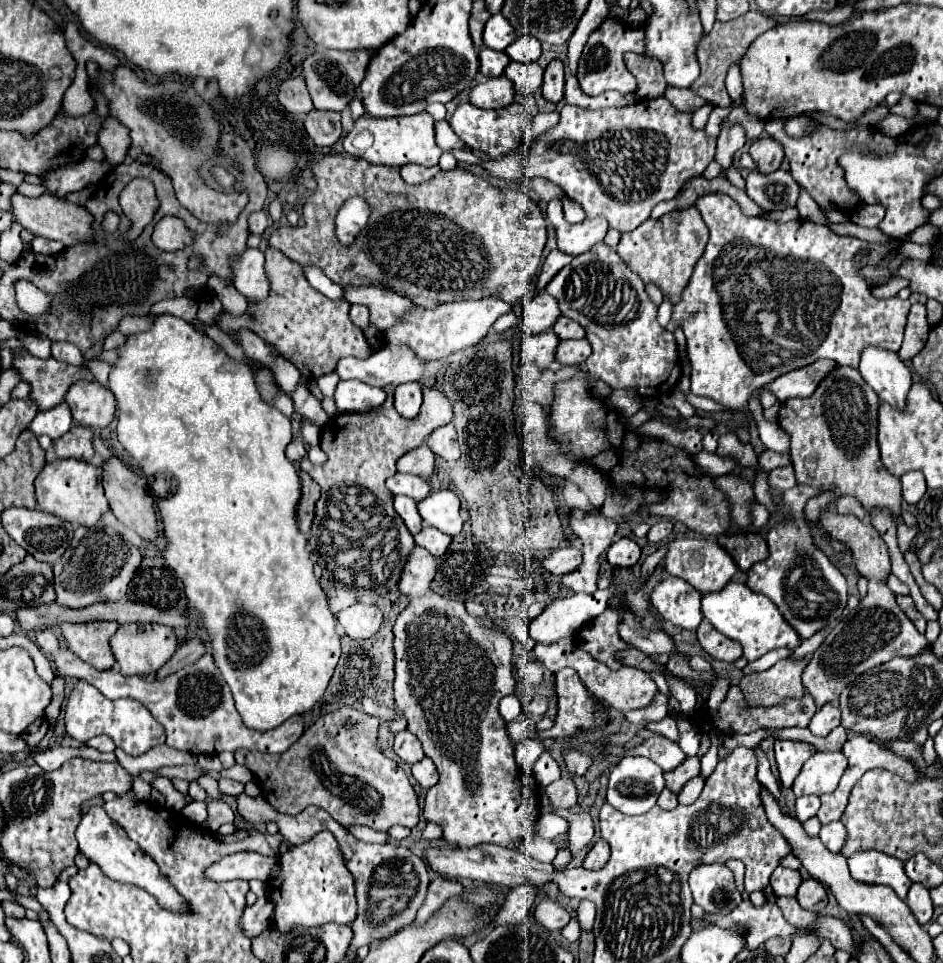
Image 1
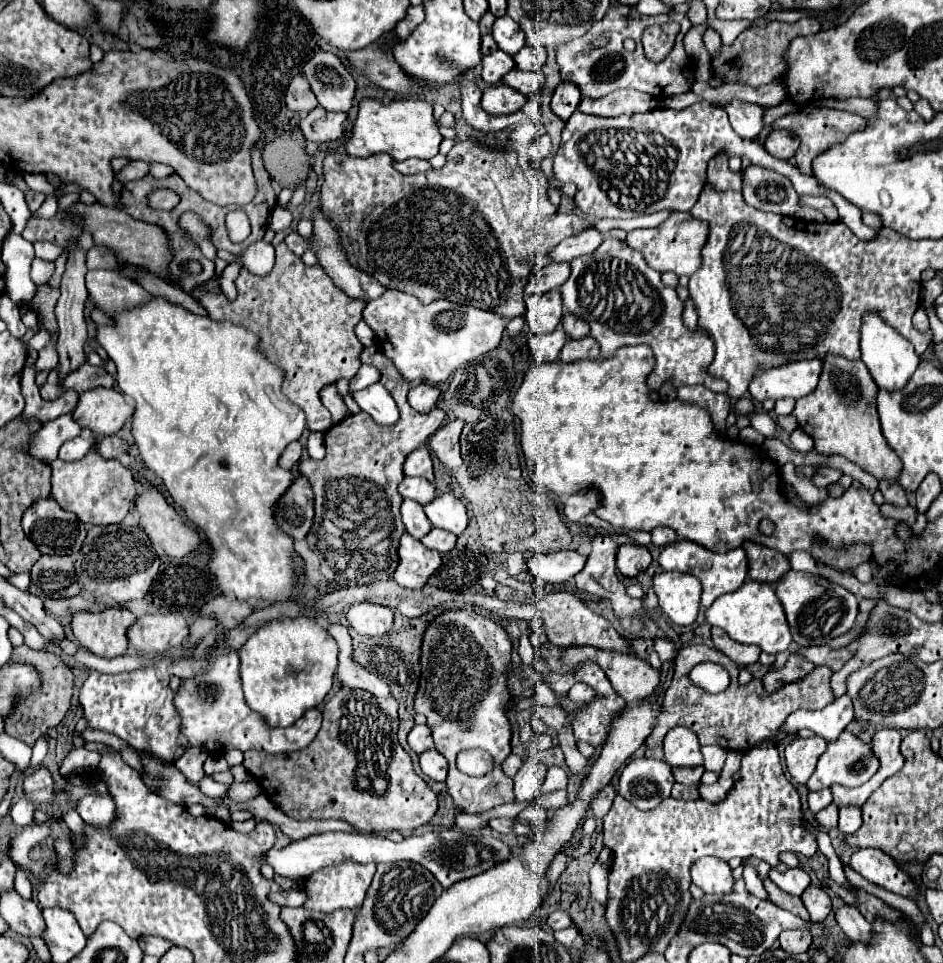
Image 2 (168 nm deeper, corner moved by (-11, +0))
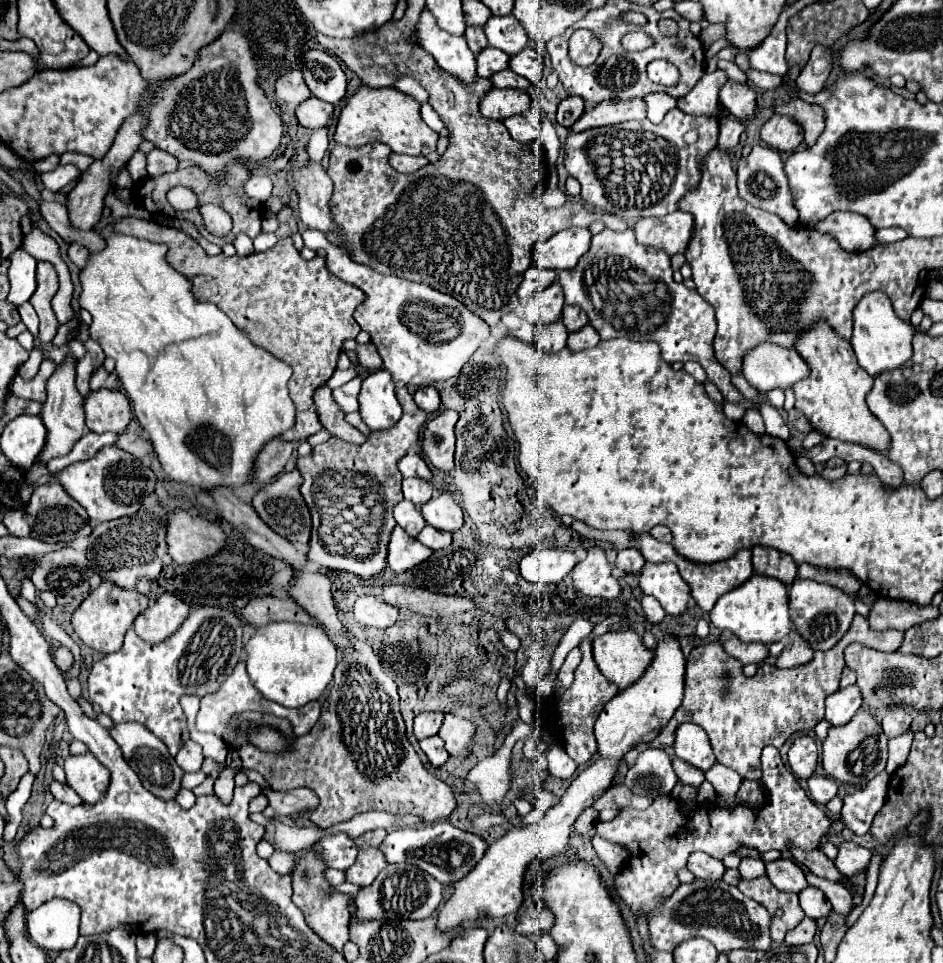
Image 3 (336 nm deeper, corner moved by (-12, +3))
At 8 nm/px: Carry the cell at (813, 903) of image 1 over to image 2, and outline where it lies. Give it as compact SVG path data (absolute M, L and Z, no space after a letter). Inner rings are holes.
M809 885L801 899L811 915L811 921L823 921L831 913L831 897L819 885Z

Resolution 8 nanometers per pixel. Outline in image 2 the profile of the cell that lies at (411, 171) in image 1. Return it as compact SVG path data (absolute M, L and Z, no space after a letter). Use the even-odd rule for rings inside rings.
M407 159L401 163L395 163L395 169L403 175L417 175L417 173L427 173L431 171L431 163L429 161L421 161L421 159Z

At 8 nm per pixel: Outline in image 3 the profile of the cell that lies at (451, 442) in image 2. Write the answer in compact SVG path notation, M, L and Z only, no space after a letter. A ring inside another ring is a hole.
M444 410L430 418L424 426L422 454L438 470L450 472L454 468L454 424L458 420L456 410Z

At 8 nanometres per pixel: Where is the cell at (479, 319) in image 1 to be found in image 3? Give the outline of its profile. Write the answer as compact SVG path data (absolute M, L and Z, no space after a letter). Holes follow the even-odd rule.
M332 244L326 248L326 252L328 272L366 294L366 300L354 310L354 320L364 332L370 334L370 342L382 356L384 368L392 372L394 382L416 388L430 386L438 380L444 382L456 376L456 372L460 372L460 368L488 338L488 324L456 298L442 294L428 284L374 272L364 264L352 262Z

